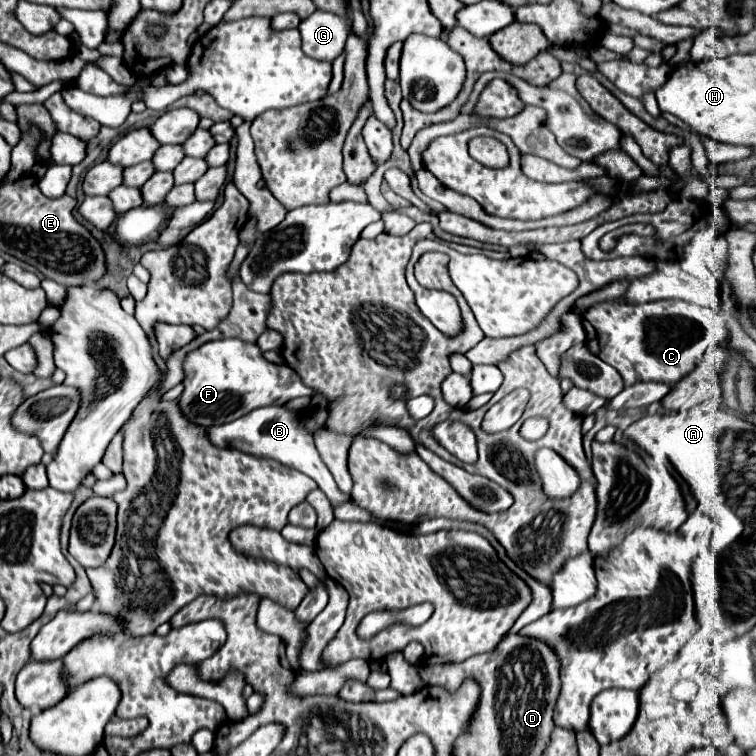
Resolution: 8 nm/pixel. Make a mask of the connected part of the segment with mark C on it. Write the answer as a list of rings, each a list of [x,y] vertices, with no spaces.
[[[619,299],[603,301],[599,305],[593,305],[583,315],[583,327],[585,327],[585,345],[591,353],[595,353],[599,359],[609,363],[619,371],[625,385],[633,385],[637,381],[661,381],[661,383],[677,383],[681,377],[685,377],[695,367],[695,353],[693,345],[701,339],[703,329],[713,327],[715,315],[711,309],[687,303],[687,301],[651,301],[641,305],[621,303]]]

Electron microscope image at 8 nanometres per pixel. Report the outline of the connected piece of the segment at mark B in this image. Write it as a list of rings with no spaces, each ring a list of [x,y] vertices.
[[[269,405],[269,407],[261,407],[255,409],[253,413],[247,413],[245,417],[229,423],[229,425],[215,425],[209,429],[209,437],[217,447],[235,447],[241,449],[245,453],[251,455],[263,455],[263,457],[271,457],[291,469],[297,469],[305,475],[309,475],[319,489],[329,497],[331,503],[343,503],[349,501],[349,495],[341,493],[335,485],[335,479],[331,475],[331,471],[327,469],[327,465],[323,463],[315,441],[313,441],[313,433],[305,429],[305,425],[301,425],[301,417],[307,417],[313,409],[305,409],[305,413],[297,413],[297,411],[289,411],[287,405]]]

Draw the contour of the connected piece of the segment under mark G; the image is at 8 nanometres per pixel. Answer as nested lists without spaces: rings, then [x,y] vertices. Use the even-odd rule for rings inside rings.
[[[317,9],[299,25],[303,51],[317,61],[333,61],[343,53],[351,19]]]

